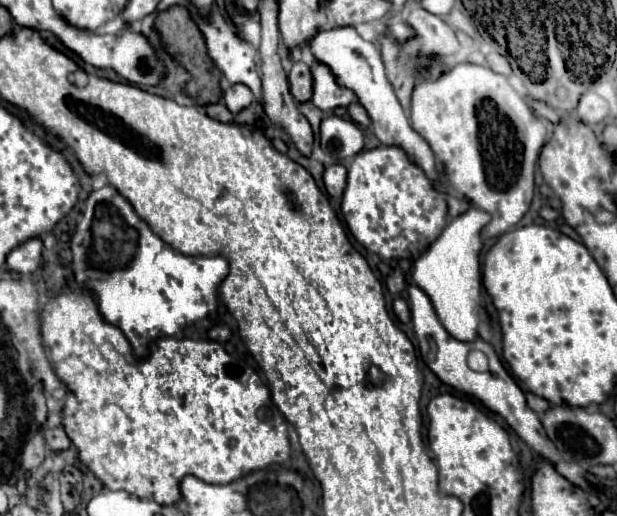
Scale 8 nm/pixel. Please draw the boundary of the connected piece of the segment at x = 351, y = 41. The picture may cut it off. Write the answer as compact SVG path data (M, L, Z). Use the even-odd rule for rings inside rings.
M337 26L331 30L319 30L313 34L313 38L307 42L309 52L313 54L313 58L325 66L329 66L331 74L335 76L337 84L349 88L355 92L359 104L367 110L369 118L373 120L373 128L377 138L383 144L389 146L401 146L403 150L407 150L407 154L419 162L419 166L423 166L423 170L427 170L427 176L431 180L437 180L441 174L435 170L435 156L433 150L427 146L427 142L423 142L423 138L411 128L407 116L403 114L403 108L393 92L393 86L387 80L385 68L383 68L383 60L379 56L379 50L375 48L373 42L363 40L357 30L353 26Z

